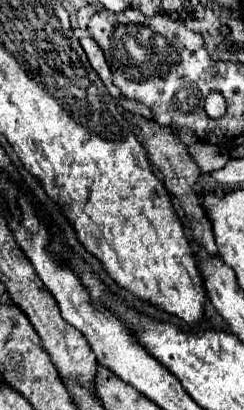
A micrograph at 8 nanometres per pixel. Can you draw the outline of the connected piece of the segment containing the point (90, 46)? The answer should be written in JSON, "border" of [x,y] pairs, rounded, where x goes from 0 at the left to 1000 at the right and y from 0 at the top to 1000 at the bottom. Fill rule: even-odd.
{"border":[[[336,93],[336,98],[328,98],[328,107],[336,107],[336,117],[344,117],[344,127],[352,127],[352,137],[361,137],[361,146],[369,146],[377,166],[385,166],[385,171],[402,176],[402,185],[418,190],[426,210],[459,224],[459,234],[467,234],[467,239],[484,239],[484,234],[492,234],[492,220],[459,205],[451,166],[443,166],[443,156],[434,156],[426,132],[418,132],[418,122],[402,117],[402,107],[393,107],[377,93]]]}

